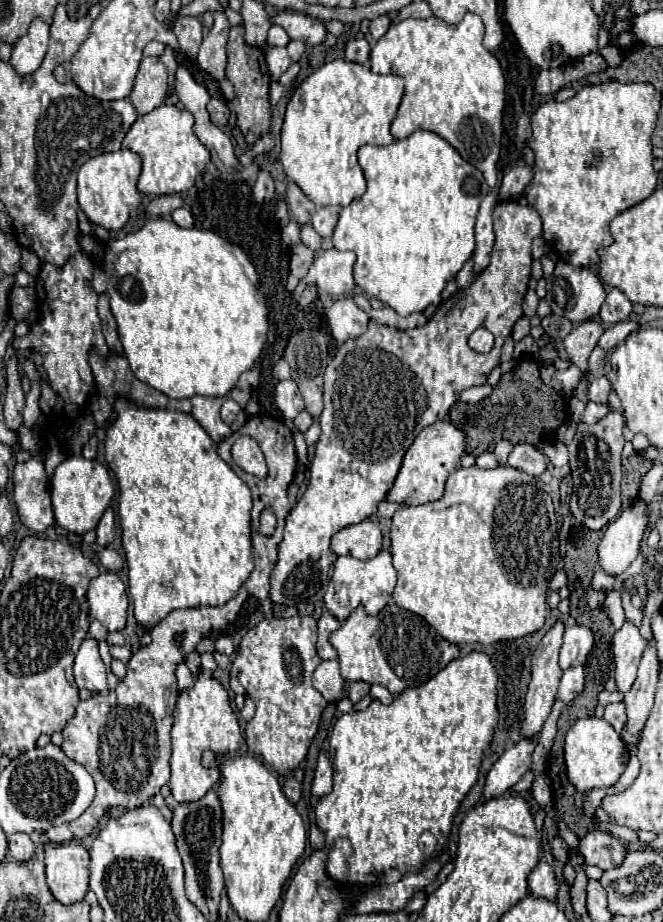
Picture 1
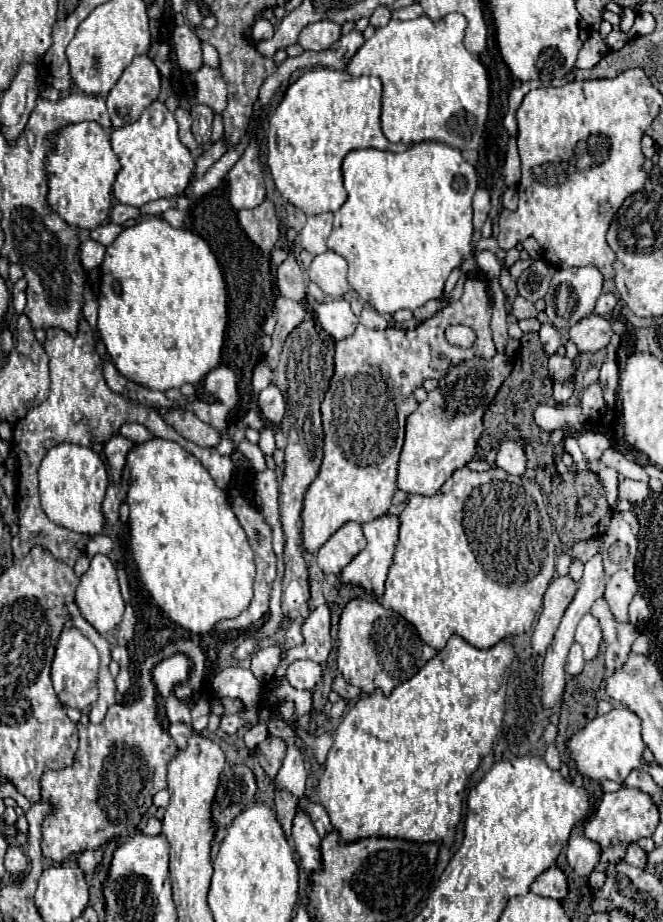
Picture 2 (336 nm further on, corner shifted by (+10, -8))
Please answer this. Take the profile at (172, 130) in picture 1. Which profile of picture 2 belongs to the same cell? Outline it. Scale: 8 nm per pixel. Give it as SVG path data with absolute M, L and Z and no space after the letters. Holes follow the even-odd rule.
M152 102L144 112L142 116L138 118L138 122L134 124L128 124L128 126L122 126L118 130L112 132L112 150L114 154L118 156L120 160L120 172L116 176L116 182L114 182L114 198L122 204L128 204L128 206L144 206L146 202L152 202L152 200L158 200L158 198L174 198L178 194L184 192L184 188L188 186L190 182L190 174L194 174L194 158L190 156L190 150L180 142L178 138L178 124L174 120L174 116L168 112L168 108L162 104L162 102Z

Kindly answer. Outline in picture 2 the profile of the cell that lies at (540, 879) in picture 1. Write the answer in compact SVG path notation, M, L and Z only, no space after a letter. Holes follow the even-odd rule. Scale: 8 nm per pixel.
M552 866L532 882L530 890L538 896L548 896L548 898L554 898L554 900L562 900L568 894L566 876L558 866Z

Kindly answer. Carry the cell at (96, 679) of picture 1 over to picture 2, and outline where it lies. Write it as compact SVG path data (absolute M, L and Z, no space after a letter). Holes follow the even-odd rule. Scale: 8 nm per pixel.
M74 626L62 630L62 634L56 642L56 652L54 652L50 676L52 676L52 682L54 682L56 696L58 696L58 700L62 702L64 708L86 710L98 700L98 688L96 688L98 662L100 662L98 650L94 648L94 644L86 636L82 636L80 630L76 630Z

